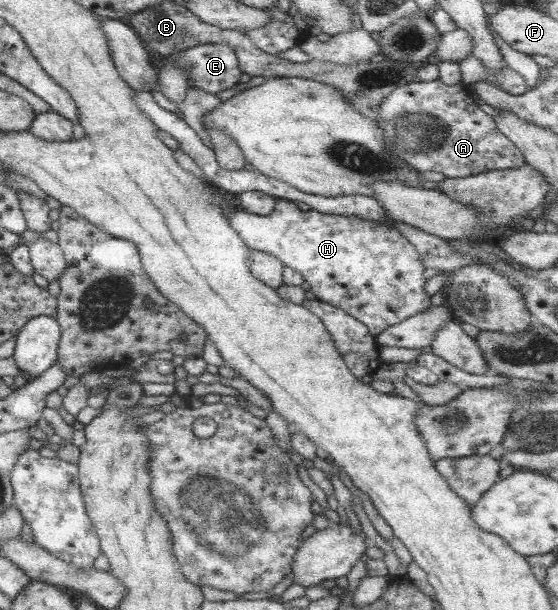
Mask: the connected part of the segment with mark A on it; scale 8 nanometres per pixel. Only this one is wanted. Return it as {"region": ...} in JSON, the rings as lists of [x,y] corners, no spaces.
{"region":[[[438,78],[393,88],[380,104],[379,116],[375,121],[383,129],[383,147],[421,173],[433,170],[449,178],[463,178],[525,164],[523,153],[500,132],[494,118],[479,108],[461,82],[450,86]]]}

